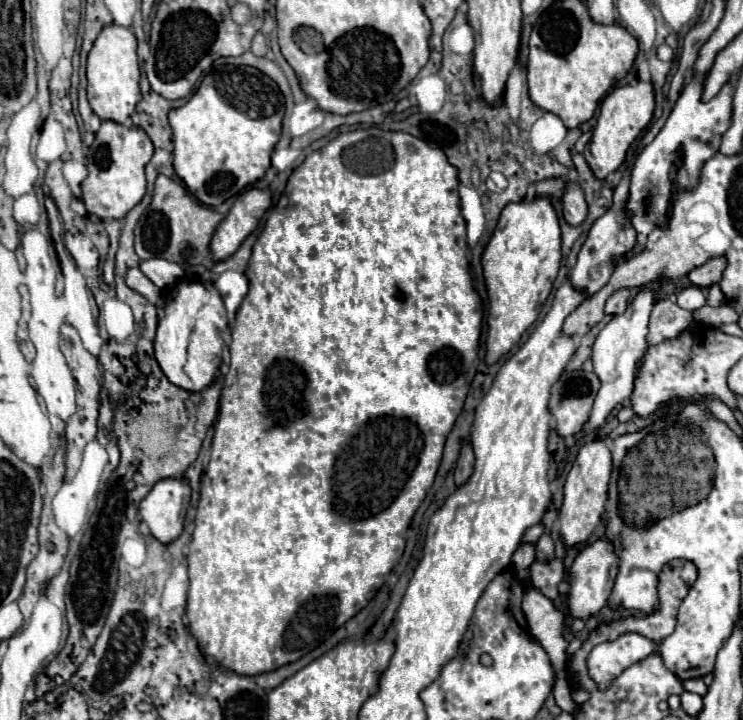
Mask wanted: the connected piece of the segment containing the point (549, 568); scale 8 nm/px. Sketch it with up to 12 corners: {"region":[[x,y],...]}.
{"region":[[557,557],[531,563],[531,587],[549,599],[559,597],[557,585],[565,567]]}

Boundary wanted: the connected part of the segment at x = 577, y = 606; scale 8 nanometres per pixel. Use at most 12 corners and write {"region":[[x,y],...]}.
{"region":[[597,539],[573,561],[567,605],[587,619],[609,599],[619,557]]}

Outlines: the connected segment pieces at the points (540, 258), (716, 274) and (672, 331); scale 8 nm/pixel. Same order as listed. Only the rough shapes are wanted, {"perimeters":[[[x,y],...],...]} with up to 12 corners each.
{"perimeters":[[[549,197],[509,203],[483,251],[487,363],[539,317],[561,267]],[[725,257],[709,259],[687,275],[693,285],[709,287],[721,281]],[[669,299],[657,301],[649,321],[649,345],[679,335],[691,311]]]}

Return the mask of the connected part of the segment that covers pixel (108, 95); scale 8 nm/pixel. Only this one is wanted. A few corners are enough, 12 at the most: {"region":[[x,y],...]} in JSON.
{"region":[[107,25],[87,59],[101,121],[125,123],[141,101],[137,39]]}

